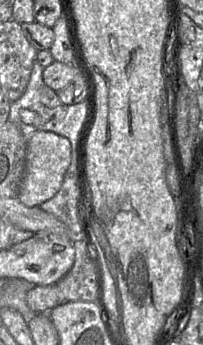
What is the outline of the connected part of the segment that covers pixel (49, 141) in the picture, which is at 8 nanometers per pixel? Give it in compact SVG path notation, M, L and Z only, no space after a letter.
M37 131L27 140L26 164L17 198L26 206L40 206L60 190L70 166L72 147L69 139L51 131Z

